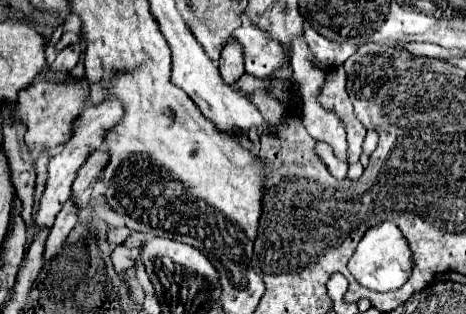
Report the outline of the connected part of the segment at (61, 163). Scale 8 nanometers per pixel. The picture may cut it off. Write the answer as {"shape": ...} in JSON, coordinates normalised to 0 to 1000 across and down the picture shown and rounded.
{"shape":[[[230,312],[225,325],[217,325],[217,331],[208,331],[208,338],[195,331],[195,338],[174,363],[174,376],[170,376],[170,389],[165,389],[161,427],[148,439],[144,459],[135,459],[131,484],[127,484],[122,497],[114,497],[109,516],[105,516],[101,599],[97,599],[92,624],[88,624],[88,656],[84,656],[84,675],[79,675],[79,732],[84,732],[88,720],[114,713],[122,675],[135,662],[139,637],[152,624],[152,592],[157,592],[157,573],[161,573],[161,561],[165,561],[165,541],[182,522],[182,510],[191,503],[191,490],[204,484],[204,478],[217,465],[217,452],[225,446],[230,420],[260,382],[260,369],[264,369],[264,331],[260,331],[255,312]]]}

